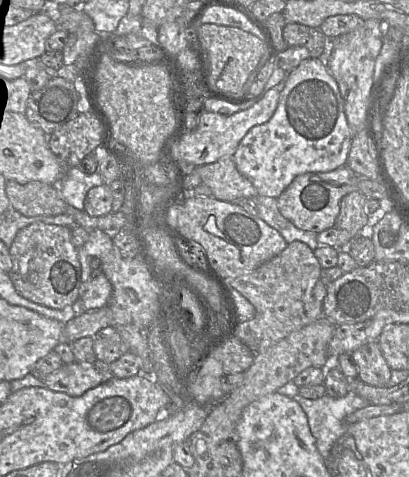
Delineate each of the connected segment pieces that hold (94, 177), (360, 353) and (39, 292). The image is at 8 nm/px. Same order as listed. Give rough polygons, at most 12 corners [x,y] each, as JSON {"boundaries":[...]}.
{"boundaries":[[[79,166],[64,169],[53,186],[63,199],[84,211],[87,192],[105,183]],[[378,340],[352,353],[358,379],[387,387],[391,368]],[[32,223],[9,248],[25,299],[62,310],[80,298],[67,226]]]}

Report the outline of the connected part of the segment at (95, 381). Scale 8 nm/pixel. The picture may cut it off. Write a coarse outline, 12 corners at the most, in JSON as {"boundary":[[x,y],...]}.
{"boundary":[[64,364],[45,387],[72,397],[105,381],[93,364]]}

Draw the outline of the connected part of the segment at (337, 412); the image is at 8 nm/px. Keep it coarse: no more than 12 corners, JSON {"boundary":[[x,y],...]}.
{"boundary":[[350,391],[294,399],[323,459],[347,431],[346,417],[371,405]]}

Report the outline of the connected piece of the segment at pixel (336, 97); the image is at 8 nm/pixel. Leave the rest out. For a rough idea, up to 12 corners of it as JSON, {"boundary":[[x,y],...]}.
{"boundary":[[327,65],[287,72],[233,160],[258,195],[347,166],[352,131]]}

